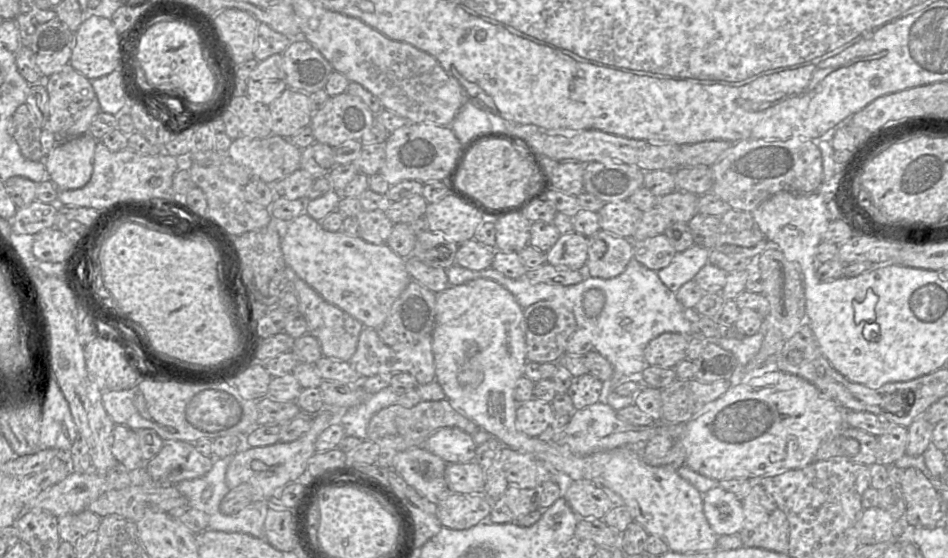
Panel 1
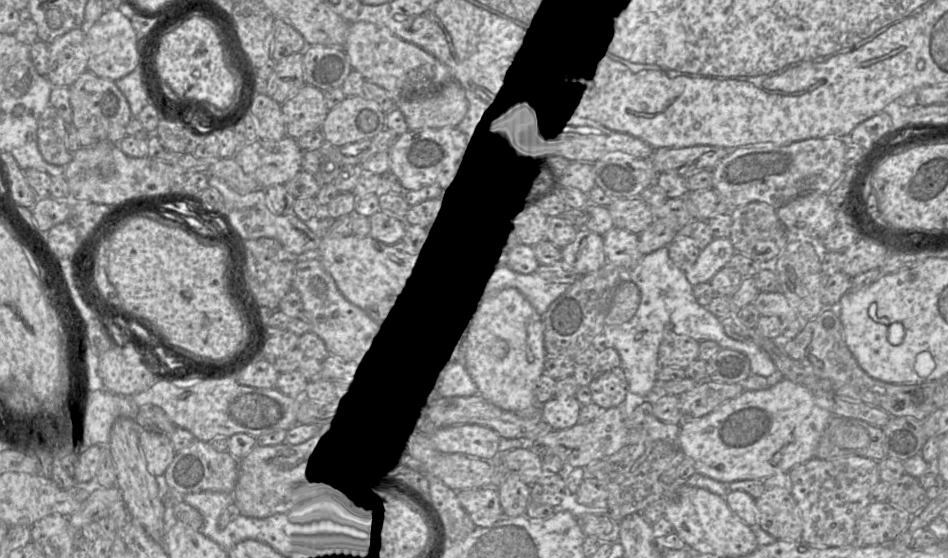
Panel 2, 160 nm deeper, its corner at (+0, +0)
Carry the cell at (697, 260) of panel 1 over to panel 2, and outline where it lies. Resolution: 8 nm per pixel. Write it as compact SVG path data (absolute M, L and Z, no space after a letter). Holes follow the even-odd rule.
M714 238L707 246L700 250L694 264L685 272L691 285L709 282L713 275L728 265L736 253L729 238Z

